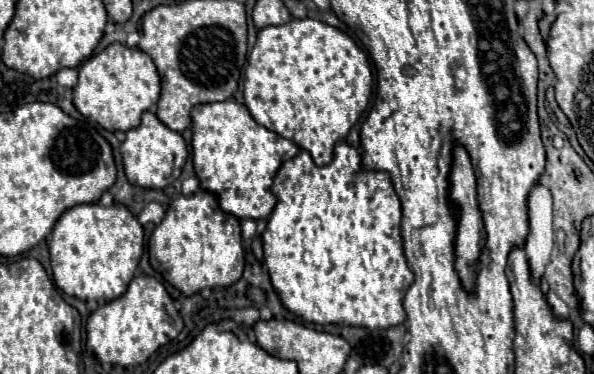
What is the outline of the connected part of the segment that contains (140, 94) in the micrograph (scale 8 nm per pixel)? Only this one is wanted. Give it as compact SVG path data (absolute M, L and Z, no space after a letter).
M113 42L99 54L79 66L79 82L73 88L73 104L85 116L101 124L105 130L131 130L139 124L141 114L151 110L161 92L161 76L143 50Z

